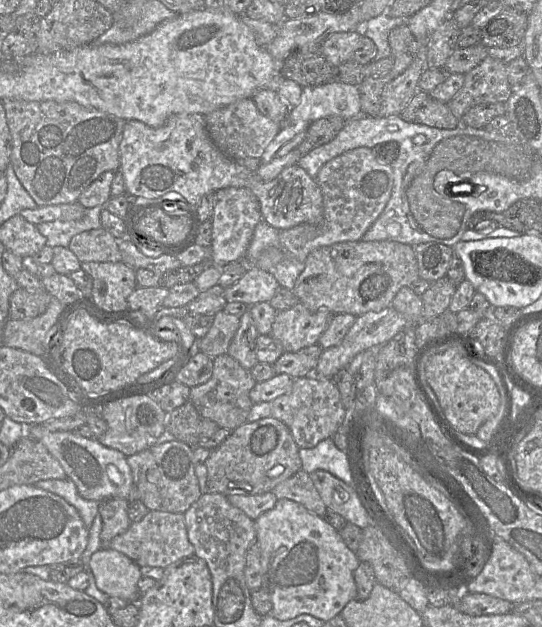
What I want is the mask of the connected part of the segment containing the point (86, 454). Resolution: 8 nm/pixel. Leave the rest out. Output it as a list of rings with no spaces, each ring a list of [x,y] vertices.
[[[42,424],[26,426],[26,435],[38,439],[59,461],[67,478],[74,482],[84,499],[99,502],[114,497],[128,501],[132,498],[134,482],[127,457],[123,453],[103,446],[94,438],[86,439],[72,431],[50,432]]]

